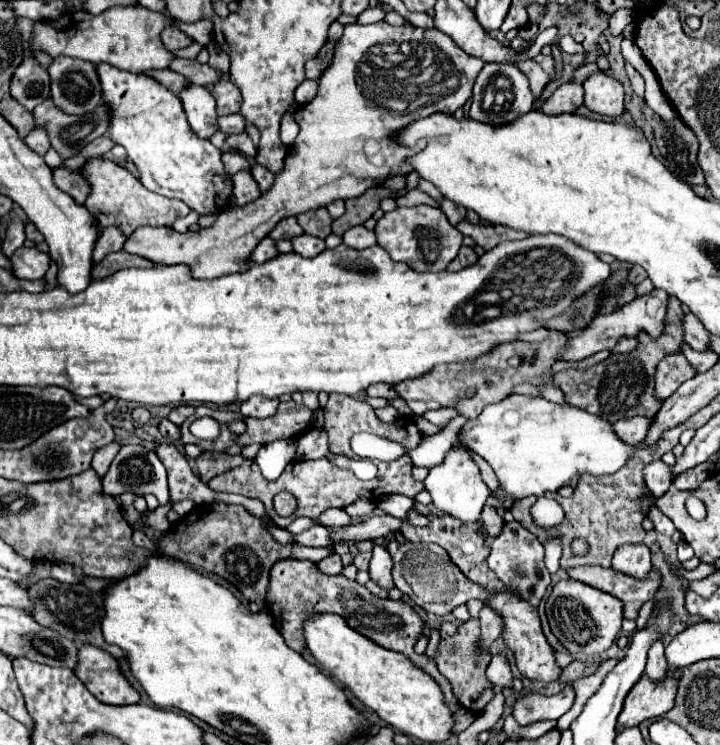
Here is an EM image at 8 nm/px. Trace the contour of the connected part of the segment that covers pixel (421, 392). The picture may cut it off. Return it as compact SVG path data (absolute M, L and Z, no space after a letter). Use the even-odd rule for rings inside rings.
M550 332L542 342L518 342L516 340L516 342L500 344L474 362L440 364L432 368L430 372L422 374L420 378L394 384L394 390L406 402L408 400L436 400L442 406L454 406L462 416L472 420L482 412L486 404L504 400L516 384L522 384L532 376L544 374L544 370L548 370L556 362L556 354L566 346L566 342L568 342L568 336ZM468 388L476 388L474 398L466 396Z

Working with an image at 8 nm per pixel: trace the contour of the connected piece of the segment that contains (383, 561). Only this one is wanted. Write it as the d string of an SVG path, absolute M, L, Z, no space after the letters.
M380 544L374 546L374 556L370 560L368 574L370 574L370 580L376 582L380 588L384 588L384 590L392 590L394 588L394 580L392 580L392 558L386 552L386 548L380 546Z

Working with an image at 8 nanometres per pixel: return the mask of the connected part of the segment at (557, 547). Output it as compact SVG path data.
M550 538L548 542L544 542L546 548L546 568L554 574L560 570L560 554L562 554L562 544L558 538Z

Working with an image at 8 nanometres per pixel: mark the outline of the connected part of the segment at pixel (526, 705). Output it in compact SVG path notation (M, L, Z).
M568 686L556 696L521 693L512 704L512 714L520 726L528 726L540 720L558 720L574 704L574 690Z

